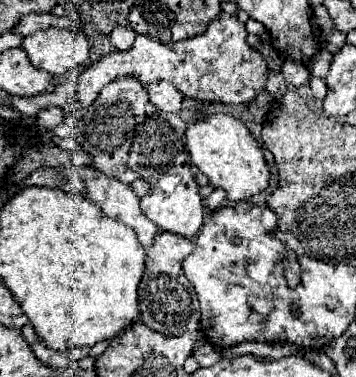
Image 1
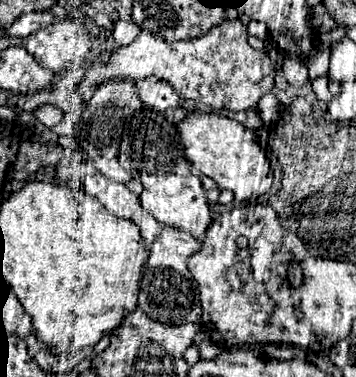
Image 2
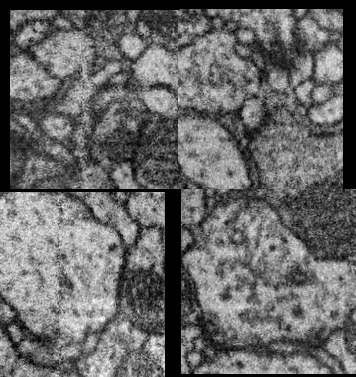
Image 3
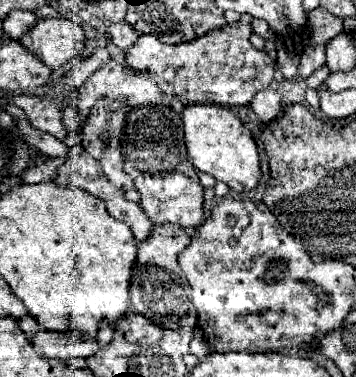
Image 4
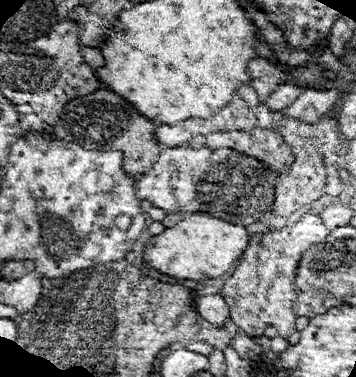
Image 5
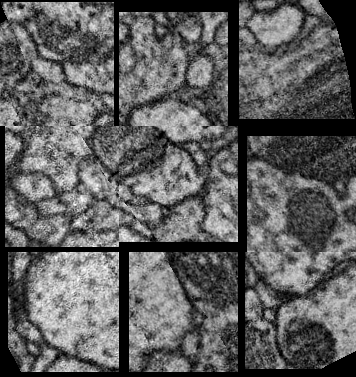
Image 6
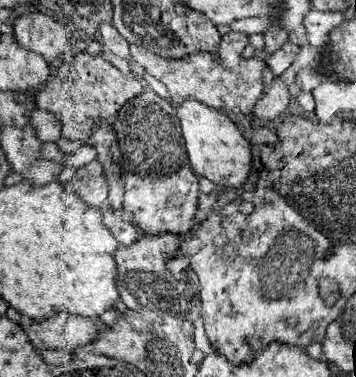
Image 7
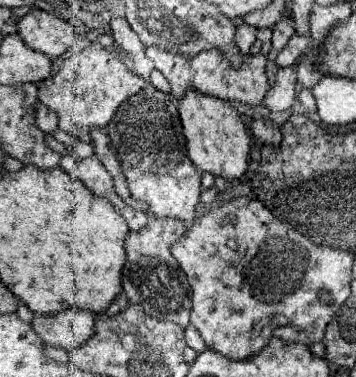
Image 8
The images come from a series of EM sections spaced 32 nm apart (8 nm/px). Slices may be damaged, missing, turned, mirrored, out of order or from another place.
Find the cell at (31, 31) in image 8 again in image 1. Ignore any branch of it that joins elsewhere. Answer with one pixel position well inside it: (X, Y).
(56, 52)

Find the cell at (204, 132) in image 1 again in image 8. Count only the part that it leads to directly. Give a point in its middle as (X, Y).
(219, 144)

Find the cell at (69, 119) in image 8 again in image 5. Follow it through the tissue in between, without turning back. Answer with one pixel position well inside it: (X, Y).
(302, 182)

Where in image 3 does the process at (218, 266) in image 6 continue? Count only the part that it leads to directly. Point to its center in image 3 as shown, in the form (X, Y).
(149, 299)

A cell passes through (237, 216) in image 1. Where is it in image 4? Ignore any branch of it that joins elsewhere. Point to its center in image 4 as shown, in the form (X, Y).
(243, 303)

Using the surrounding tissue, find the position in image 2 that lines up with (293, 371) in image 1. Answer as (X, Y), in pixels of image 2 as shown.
(297, 373)

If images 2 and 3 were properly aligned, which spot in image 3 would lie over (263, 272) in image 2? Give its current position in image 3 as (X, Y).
(262, 270)

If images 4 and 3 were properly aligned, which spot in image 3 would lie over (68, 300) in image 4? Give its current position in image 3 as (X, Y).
(54, 303)

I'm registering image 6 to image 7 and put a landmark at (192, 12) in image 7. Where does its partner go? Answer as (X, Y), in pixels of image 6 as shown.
(102, 7)

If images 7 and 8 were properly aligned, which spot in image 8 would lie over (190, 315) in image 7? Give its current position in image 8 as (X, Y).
(180, 317)

